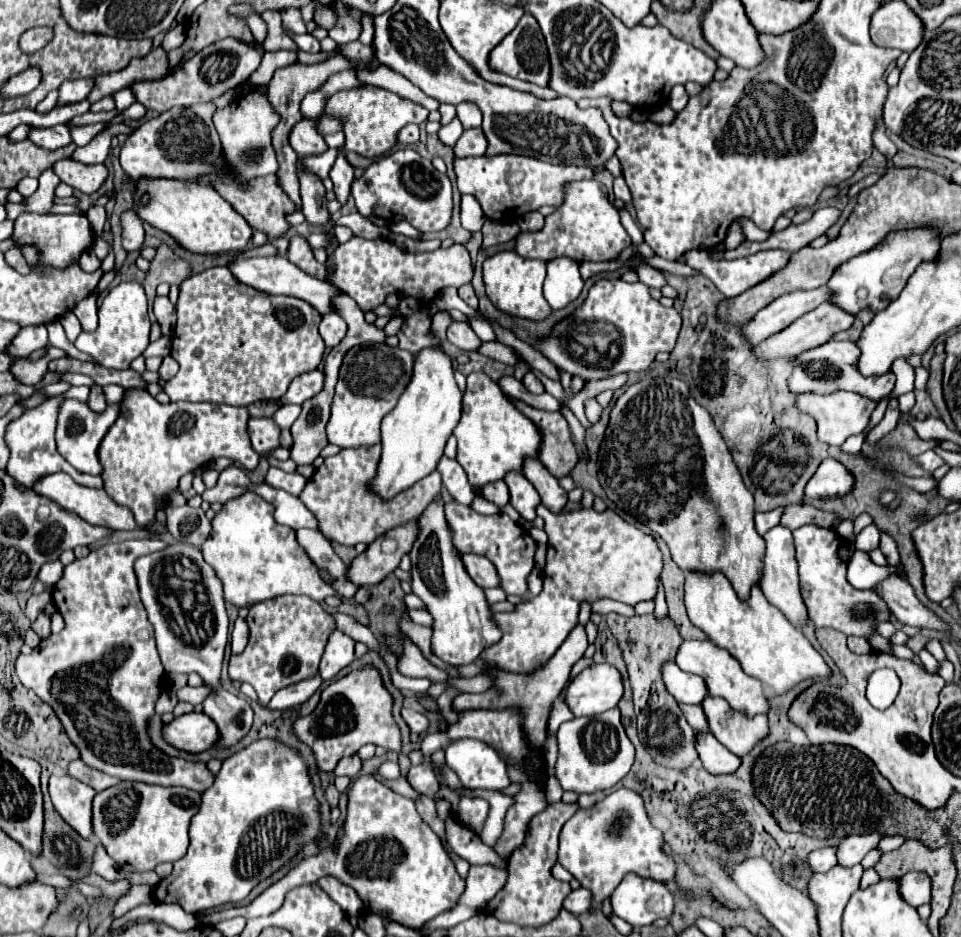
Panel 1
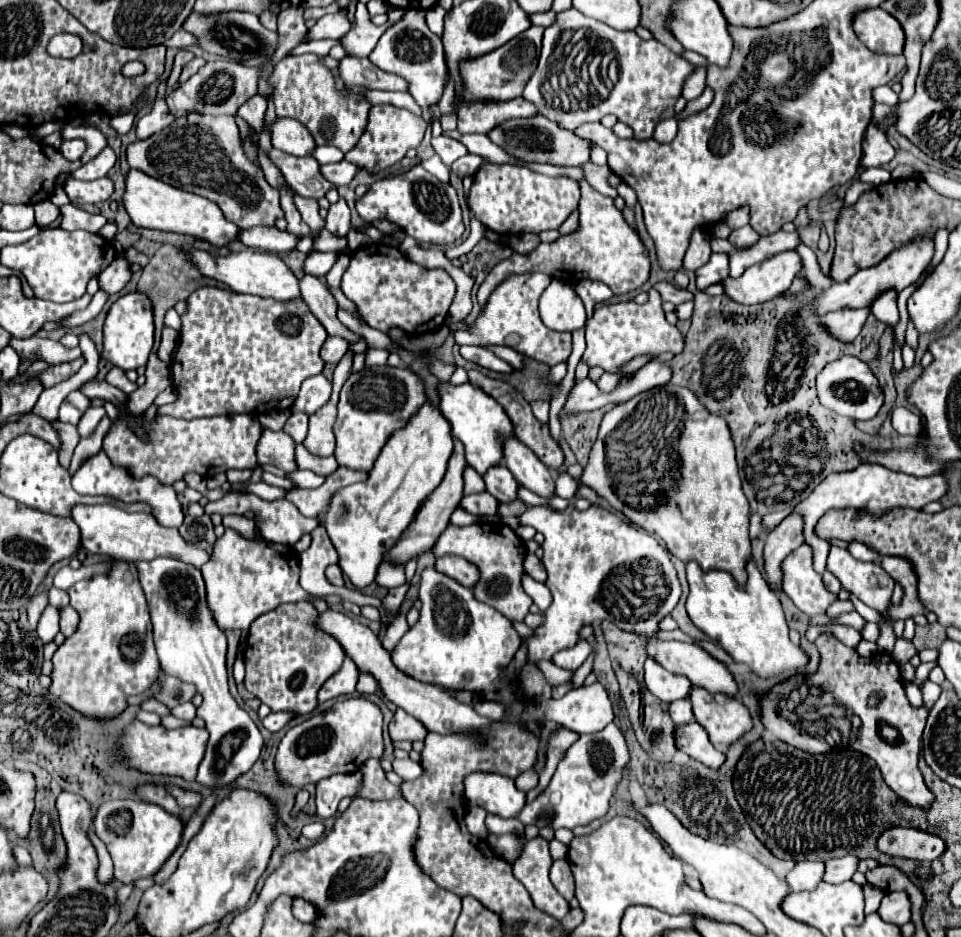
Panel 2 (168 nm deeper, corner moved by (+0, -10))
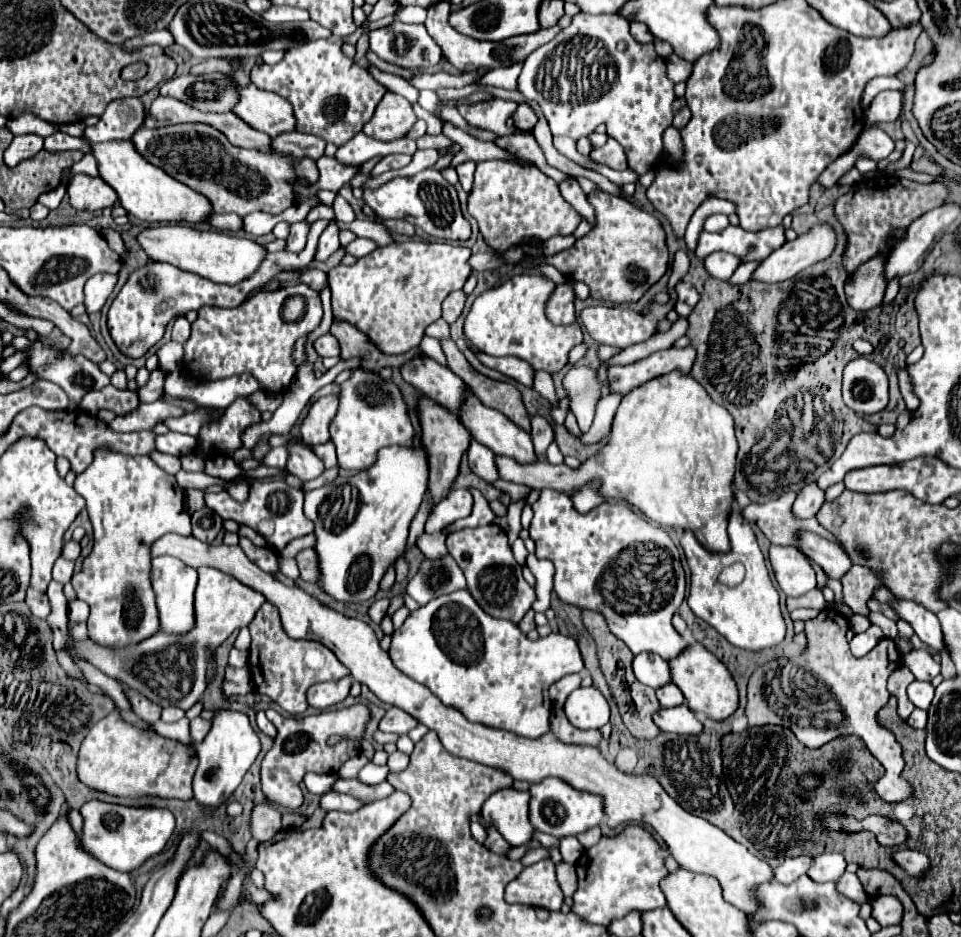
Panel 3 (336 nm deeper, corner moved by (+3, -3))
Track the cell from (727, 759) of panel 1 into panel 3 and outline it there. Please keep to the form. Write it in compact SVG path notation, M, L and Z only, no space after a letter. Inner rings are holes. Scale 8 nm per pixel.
M679 705L679 707L671 707L671 709L661 707L657 713L653 713L653 721L661 731L667 731L667 733L693 735L695 731L703 729L687 705Z

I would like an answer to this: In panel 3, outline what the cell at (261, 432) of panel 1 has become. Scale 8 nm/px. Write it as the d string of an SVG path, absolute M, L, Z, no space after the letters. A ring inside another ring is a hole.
M289 445L289 461L287 461L287 473L299 477L301 481L311 481L317 479L325 467L323 461L303 445Z

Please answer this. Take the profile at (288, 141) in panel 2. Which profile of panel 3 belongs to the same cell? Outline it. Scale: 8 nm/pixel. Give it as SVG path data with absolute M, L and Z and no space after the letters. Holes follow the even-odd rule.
M249 83L247 87L239 87L237 85L237 93L239 93L239 101L235 103L233 107L233 113L243 119L247 125L251 125L253 129L257 131L263 131L267 133L269 137L275 137L283 131L295 131L295 117L293 117L293 109L291 105L279 97L277 93L273 91L263 91L259 87L255 87L253 83Z

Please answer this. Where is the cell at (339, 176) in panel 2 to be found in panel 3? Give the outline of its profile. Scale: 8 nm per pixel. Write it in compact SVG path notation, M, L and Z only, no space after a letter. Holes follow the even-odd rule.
M359 131L353 139L349 139L345 145L339 147L337 159L345 165L363 165L365 161L373 159L375 155L391 155L391 153L415 153L415 141L409 137L401 137L395 141L377 141Z

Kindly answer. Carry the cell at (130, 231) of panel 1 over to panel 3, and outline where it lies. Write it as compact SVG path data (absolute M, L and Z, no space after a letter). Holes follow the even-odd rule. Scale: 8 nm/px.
M93 275L85 283L85 311L87 313L97 313L105 305L107 297L111 295L113 287L117 283L117 275Z

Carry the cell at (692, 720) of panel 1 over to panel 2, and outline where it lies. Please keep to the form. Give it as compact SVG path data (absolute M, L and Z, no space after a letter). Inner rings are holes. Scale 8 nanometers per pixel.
M690 700L672 702L672 704L670 704L670 716L672 716L674 724L678 724L678 726L690 724L690 722L694 720L694 712L692 712L692 704L690 704Z

